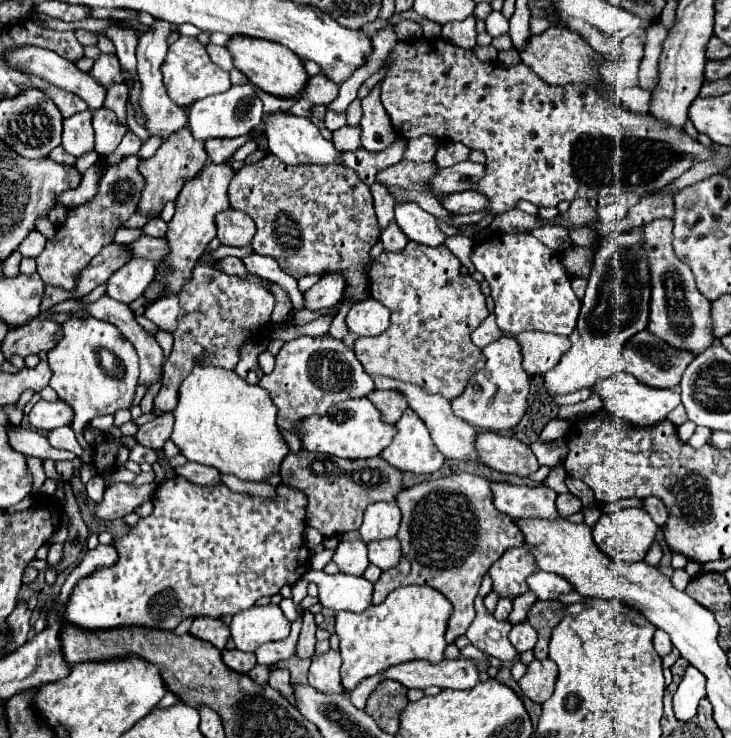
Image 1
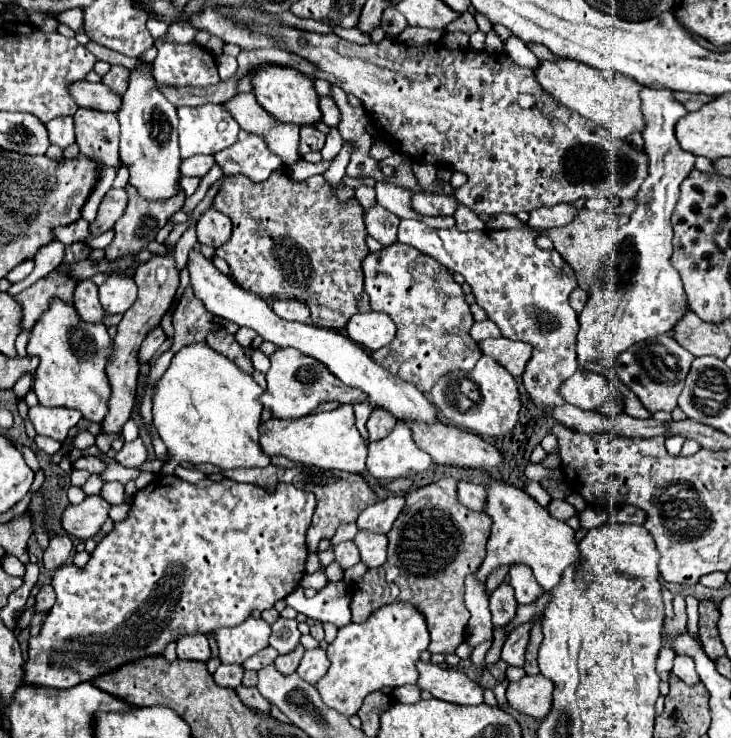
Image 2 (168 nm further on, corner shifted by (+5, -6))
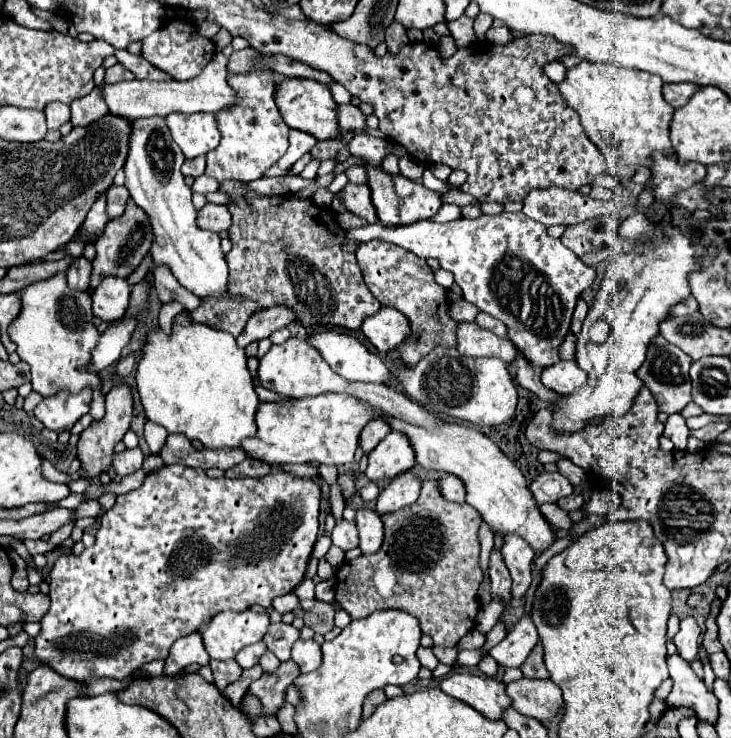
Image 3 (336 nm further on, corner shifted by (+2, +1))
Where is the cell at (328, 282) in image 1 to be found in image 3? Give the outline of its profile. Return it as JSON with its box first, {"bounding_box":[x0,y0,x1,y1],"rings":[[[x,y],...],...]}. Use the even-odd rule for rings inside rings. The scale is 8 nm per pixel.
{"bounding_box":[237,305,295,347],"rings":[[[273,305],[259,313],[253,313],[247,321],[245,331],[237,337],[239,347],[247,347],[251,341],[259,341],[269,337],[273,331],[295,323],[295,311],[289,305]]]}

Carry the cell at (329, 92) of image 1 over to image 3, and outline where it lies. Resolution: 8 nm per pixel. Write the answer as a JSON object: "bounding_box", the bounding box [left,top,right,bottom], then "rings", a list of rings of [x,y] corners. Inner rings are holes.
{"bounding_box":[337,103,365,131],"rings":[[[347,103],[347,105],[337,105],[337,121],[341,131],[355,131],[355,129],[365,129],[365,115],[359,111],[359,107]]]}

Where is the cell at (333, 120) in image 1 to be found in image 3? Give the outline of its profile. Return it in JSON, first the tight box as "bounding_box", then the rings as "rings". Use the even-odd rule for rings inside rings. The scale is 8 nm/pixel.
{"bounding_box":[267,129,317,177],"rings":[[[291,129],[291,133],[289,133],[289,149],[277,161],[277,165],[267,171],[267,177],[269,175],[271,177],[283,175],[297,159],[301,159],[305,153],[309,153],[315,145],[317,145],[317,141],[315,141],[315,137],[311,137],[311,133],[299,133],[299,129]]]}

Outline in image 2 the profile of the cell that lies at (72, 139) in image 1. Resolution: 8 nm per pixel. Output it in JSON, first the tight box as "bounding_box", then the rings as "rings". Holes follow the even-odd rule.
{"bounding_box":[46,116,74,148],"rings":[[[60,116],[60,118],[52,118],[46,124],[48,136],[52,144],[58,144],[60,148],[66,148],[70,144],[74,144],[74,122],[72,116]]]}

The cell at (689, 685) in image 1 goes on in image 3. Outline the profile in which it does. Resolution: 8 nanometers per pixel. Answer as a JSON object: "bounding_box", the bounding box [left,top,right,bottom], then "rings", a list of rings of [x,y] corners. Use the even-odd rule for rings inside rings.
{"bounding_box":[675,617,699,661],"rings":[[[687,617],[681,621],[681,629],[675,635],[675,645],[677,645],[677,653],[685,659],[685,661],[693,661],[697,659],[697,651],[699,651],[699,625],[695,623],[695,619]]]}

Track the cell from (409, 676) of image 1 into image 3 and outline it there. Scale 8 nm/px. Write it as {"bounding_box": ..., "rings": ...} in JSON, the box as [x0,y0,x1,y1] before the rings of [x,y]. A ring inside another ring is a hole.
{"bounding_box":[439,673,511,719],"rings":[[[449,673],[439,681],[439,689],[471,705],[489,719],[501,719],[503,711],[511,705],[511,699],[505,693],[505,683],[499,683],[493,677]]]}

